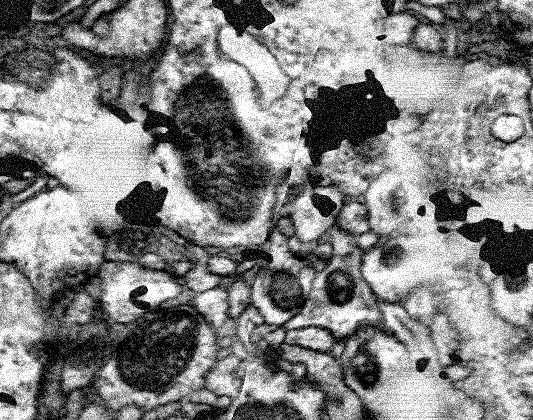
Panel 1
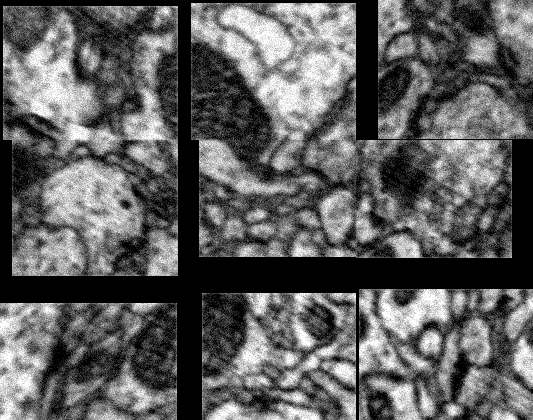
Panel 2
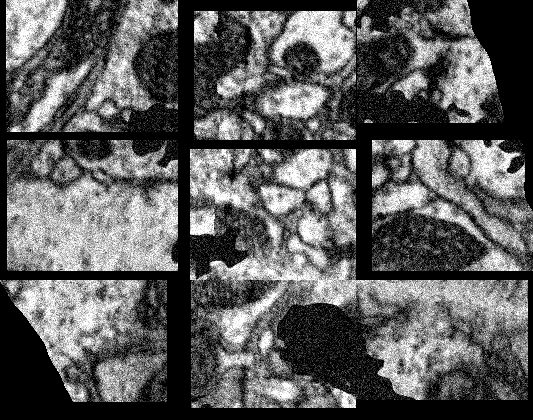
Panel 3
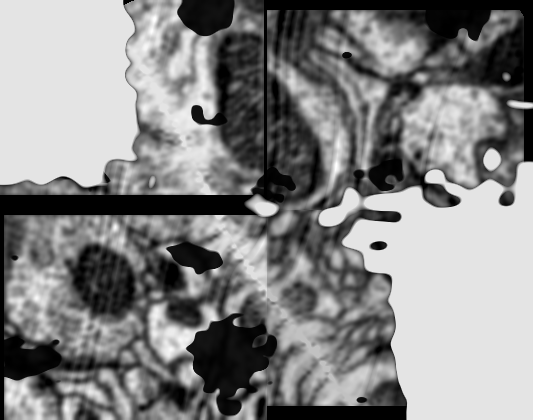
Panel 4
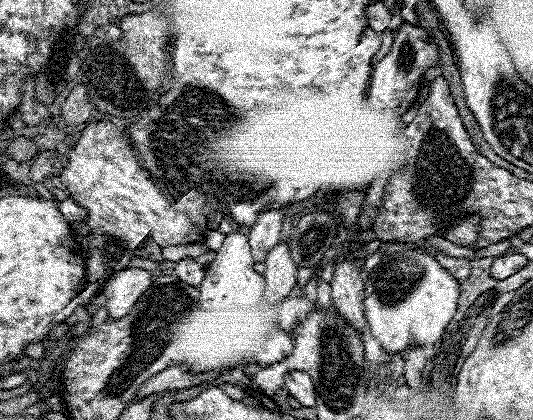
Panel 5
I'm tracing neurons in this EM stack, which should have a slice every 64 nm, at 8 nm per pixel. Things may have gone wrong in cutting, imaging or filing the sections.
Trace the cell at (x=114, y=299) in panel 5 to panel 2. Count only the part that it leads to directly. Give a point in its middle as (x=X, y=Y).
(x=169, y=255)

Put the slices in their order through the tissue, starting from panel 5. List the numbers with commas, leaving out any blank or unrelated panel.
5, 3, 4, 2, 1

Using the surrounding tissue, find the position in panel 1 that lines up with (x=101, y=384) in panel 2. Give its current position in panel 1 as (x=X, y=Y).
(x=86, y=379)

